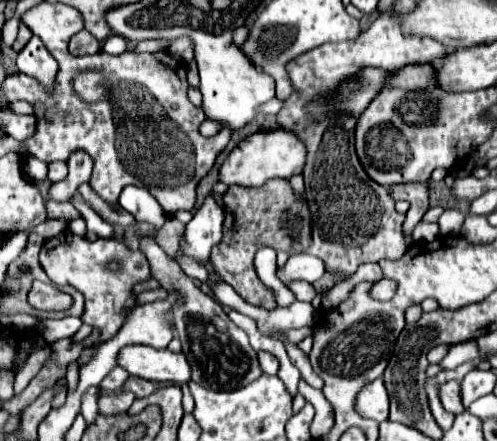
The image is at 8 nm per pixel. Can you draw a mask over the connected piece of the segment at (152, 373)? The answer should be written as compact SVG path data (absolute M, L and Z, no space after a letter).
M125 346L119 350L119 366L125 368L131 376L139 376L151 382L171 382L171 384L185 384L191 380L191 368L183 354L173 354L171 350L157 350L151 346Z

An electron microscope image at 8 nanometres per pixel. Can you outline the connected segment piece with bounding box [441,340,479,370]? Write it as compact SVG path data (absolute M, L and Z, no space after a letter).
M471 340L471 342L459 342L459 344L453 344L449 354L443 358L441 366L445 370L449 368L457 368L459 364L463 362L469 362L471 358L479 358L479 348L477 348L477 342Z

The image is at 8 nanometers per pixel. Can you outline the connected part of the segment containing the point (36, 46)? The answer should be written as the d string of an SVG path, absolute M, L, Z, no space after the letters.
M33 36L29 40L29 44L19 52L17 68L19 68L19 72L33 76L43 86L51 88L58 72L58 63L49 54L49 50L43 46L43 42L37 36Z

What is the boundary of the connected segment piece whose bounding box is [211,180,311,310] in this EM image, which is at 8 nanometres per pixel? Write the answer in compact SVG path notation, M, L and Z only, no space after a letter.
M269 180L259 188L229 186L223 194L223 212L223 242L211 250L215 272L249 304L273 310L277 306L275 294L271 294L271 290L259 282L253 258L263 246L271 246L275 252L289 254L299 254L311 246L311 212L307 200L295 196L289 180Z

